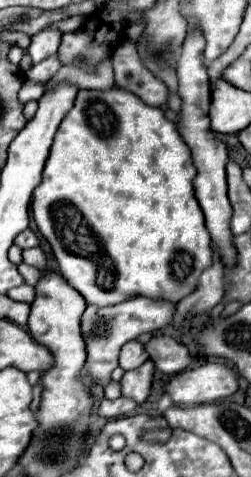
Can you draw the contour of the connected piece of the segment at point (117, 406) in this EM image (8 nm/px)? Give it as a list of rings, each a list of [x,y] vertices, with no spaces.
[[[118,397],[114,401],[110,399],[104,399],[100,403],[100,409],[98,409],[98,415],[106,417],[106,419],[118,419],[118,417],[124,417],[128,413],[132,413],[136,409],[136,401],[128,399],[128,397]]]

